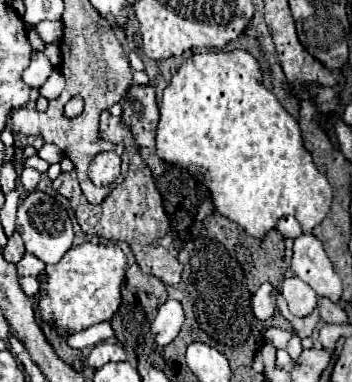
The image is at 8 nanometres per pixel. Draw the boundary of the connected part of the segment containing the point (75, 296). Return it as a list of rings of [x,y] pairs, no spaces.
[[[82,244],[70,248],[58,264],[46,266],[46,282],[40,298],[40,314],[46,322],[58,324],[60,330],[80,332],[104,320],[110,320],[118,310],[122,296],[120,286],[124,282],[126,256],[112,244]]]

